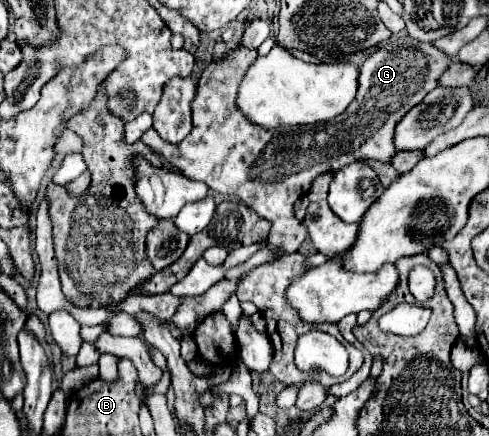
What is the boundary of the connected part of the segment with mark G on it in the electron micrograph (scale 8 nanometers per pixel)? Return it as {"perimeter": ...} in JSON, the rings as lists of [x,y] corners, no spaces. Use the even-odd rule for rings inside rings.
{"perimeter":[[[410,35],[400,37],[396,41],[390,41],[382,45],[376,53],[372,53],[364,65],[360,67],[360,87],[356,99],[350,103],[346,113],[334,117],[334,121],[310,125],[310,127],[278,127],[278,129],[266,129],[256,123],[252,123],[238,107],[236,107],[236,95],[238,87],[242,83],[244,73],[248,67],[256,61],[258,51],[236,47],[234,51],[226,53],[224,57],[212,61],[198,79],[198,95],[192,103],[192,133],[178,145],[172,145],[168,141],[162,141],[154,127],[150,127],[142,135],[142,143],[158,151],[166,157],[166,161],[174,167],[178,167],[186,177],[204,181],[210,189],[214,189],[220,195],[240,199],[250,209],[254,209],[260,217],[268,219],[272,223],[270,235],[268,235],[268,247],[278,247],[278,257],[282,253],[292,253],[302,247],[302,241],[306,239],[306,229],[300,225],[300,221],[294,217],[294,201],[308,193],[312,181],[322,173],[336,173],[342,165],[348,165],[350,161],[360,159],[374,159],[382,163],[390,163],[396,147],[394,147],[394,127],[398,121],[414,107],[418,105],[426,93],[430,93],[434,87],[438,87],[440,75],[452,65],[452,59],[434,47],[432,43],[424,43],[418,39],[412,39]]]}

